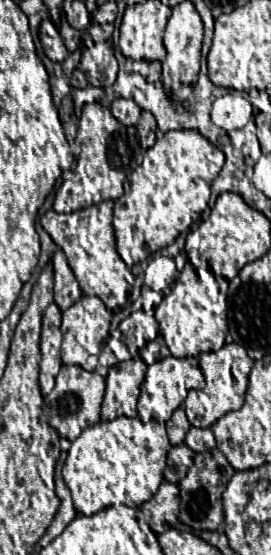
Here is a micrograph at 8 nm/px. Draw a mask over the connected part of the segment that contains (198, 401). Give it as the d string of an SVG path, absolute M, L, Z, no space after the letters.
M227 343L218 352L204 352L198 358L200 368L206 378L206 386L202 390L190 390L188 398L184 400L184 410L192 426L196 428L210 428L218 422L224 414L238 410L247 391L248 376L254 361L248 356L246 348L240 344Z

